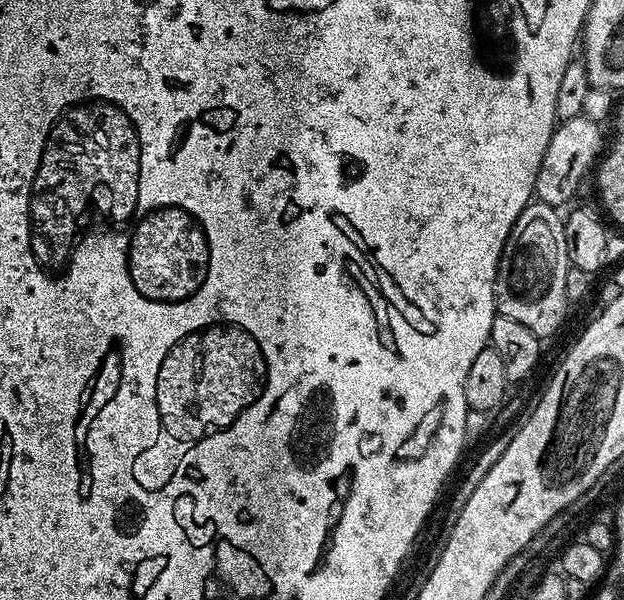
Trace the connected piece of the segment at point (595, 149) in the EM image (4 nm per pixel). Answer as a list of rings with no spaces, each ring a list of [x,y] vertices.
[[[582,115],[577,118],[569,118],[562,121],[556,127],[555,132],[549,138],[549,146],[545,150],[545,158],[541,158],[541,170],[537,170],[537,182],[535,183],[535,196],[538,203],[560,206],[570,205],[583,175],[592,168],[600,159],[604,151],[603,132],[598,123]]]

